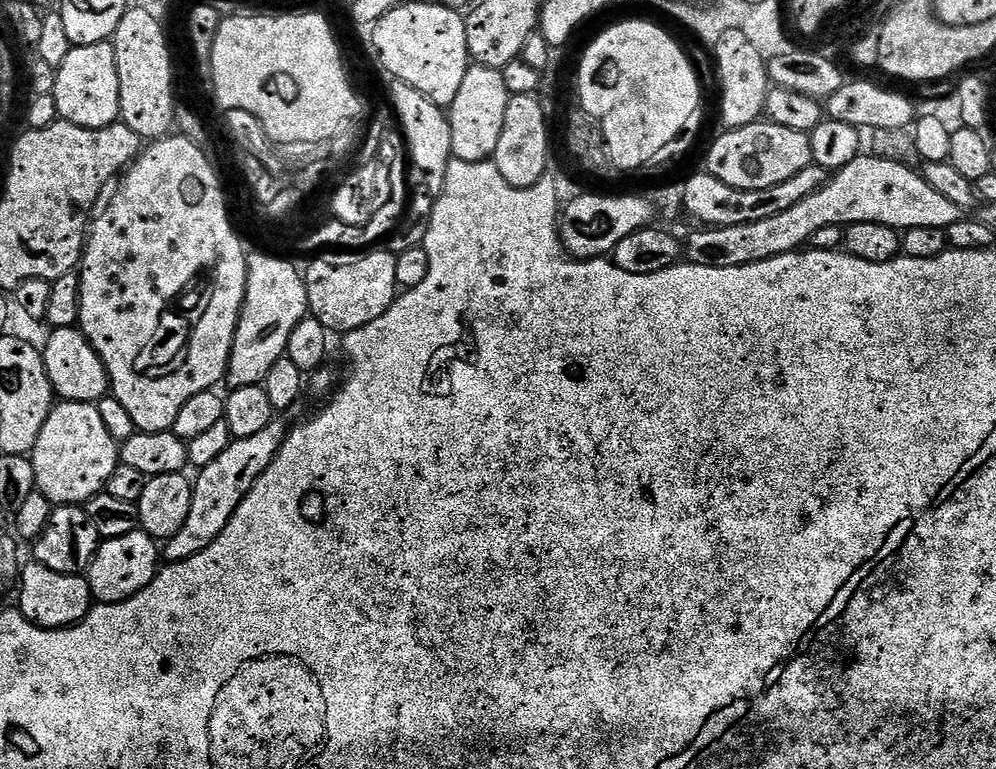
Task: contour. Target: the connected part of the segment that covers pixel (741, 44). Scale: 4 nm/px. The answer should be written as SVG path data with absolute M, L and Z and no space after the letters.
M742 30L726 31L714 47L714 54L716 68L720 71L720 116L724 119L723 127L741 128L757 123L765 115L770 91L767 59L764 59L759 48L746 38Z

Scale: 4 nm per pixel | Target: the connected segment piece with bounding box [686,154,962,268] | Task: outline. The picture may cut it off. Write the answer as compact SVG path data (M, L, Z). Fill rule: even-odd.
M862 154L854 158L854 162L846 162L826 183L810 198L802 198L802 202L790 206L790 210L782 214L774 214L774 218L762 218L762 222L742 222L742 226L701 227L701 232L693 234L686 240L687 263L698 266L714 266L729 268L730 266L746 266L754 262L762 262L770 258L778 258L782 254L801 251L809 243L812 235L827 227L847 226L858 222L878 222L882 226L890 226L897 230L914 226L934 226L947 230L954 222L962 219L962 209L950 198L940 194L919 171L912 169L899 159L887 160L873 154Z

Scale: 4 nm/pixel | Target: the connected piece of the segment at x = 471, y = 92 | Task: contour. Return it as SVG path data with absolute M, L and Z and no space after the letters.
M469 67L466 78L462 78L462 86L458 86L458 94L450 109L455 159L479 164L495 157L498 138L502 138L508 98L509 93L501 69Z

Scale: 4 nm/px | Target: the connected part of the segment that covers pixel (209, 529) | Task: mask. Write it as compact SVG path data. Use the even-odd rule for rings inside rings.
M273 419L272 424L266 426L266 430L258 430L258 434L250 438L233 439L232 444L226 446L226 450L222 450L222 454L218 454L214 462L210 462L210 466L199 469L197 476L200 477L195 477L192 486L190 514L182 530L178 530L178 534L174 534L163 545L162 556L165 561L179 562L195 558L199 552L206 550L206 546L217 540L222 530L226 530L230 518L234 518L246 494L250 494L258 478L262 478L262 474L274 462L284 445L290 428L280 420L283 419Z

